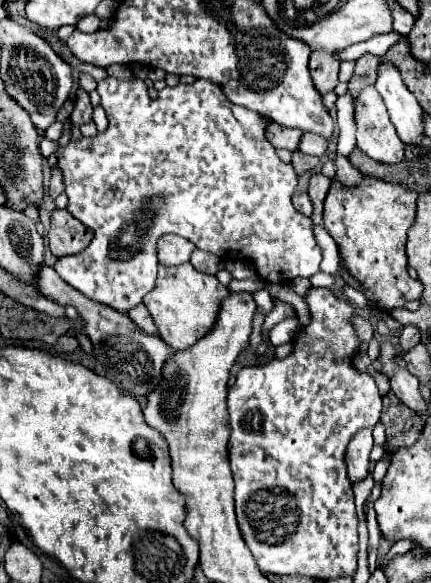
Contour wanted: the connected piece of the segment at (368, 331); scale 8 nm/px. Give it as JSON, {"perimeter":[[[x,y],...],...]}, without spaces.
{"perimeter":[[[356,316],[356,318],[352,320],[352,324],[356,326],[356,334],[360,336],[360,340],[362,340],[362,342],[370,342],[370,338],[372,338],[372,334],[374,334],[374,328],[372,328],[370,320],[368,320],[368,318],[362,318],[362,316]]]}

